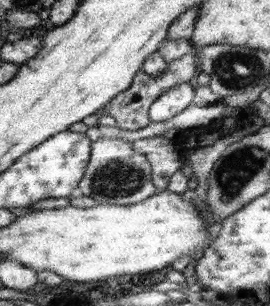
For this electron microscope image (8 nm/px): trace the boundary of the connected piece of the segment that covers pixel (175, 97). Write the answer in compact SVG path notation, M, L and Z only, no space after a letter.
M188 82L179 84L176 88L171 88L154 103L150 112L151 120L153 122L166 122L174 119L194 103L196 95L196 87Z

